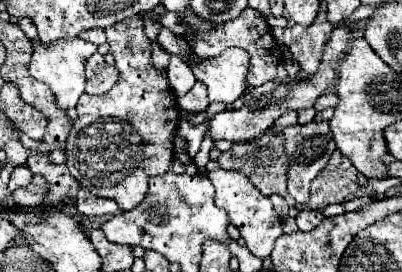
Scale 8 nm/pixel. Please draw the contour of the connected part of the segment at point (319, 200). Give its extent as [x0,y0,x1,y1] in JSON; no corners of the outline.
[302,152,358,210]

